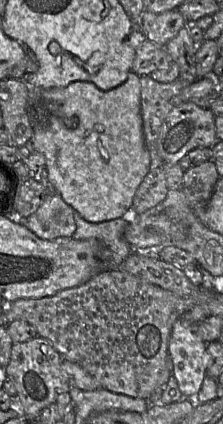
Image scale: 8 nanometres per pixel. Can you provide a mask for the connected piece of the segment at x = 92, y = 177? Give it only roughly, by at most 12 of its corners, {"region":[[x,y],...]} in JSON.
{"region":[[140,76],[30,86],[29,145],[90,222],[150,170]]}

